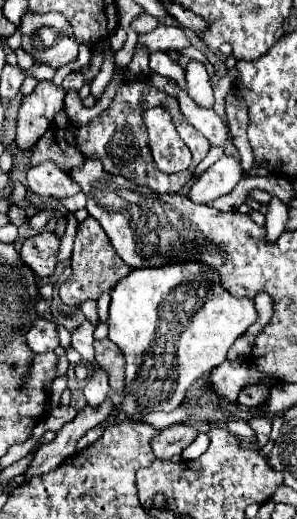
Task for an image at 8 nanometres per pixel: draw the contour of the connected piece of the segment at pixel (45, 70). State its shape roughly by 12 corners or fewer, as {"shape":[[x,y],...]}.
{"shape":[[35,65],[27,75],[43,79],[53,79],[57,69],[49,65]]}

